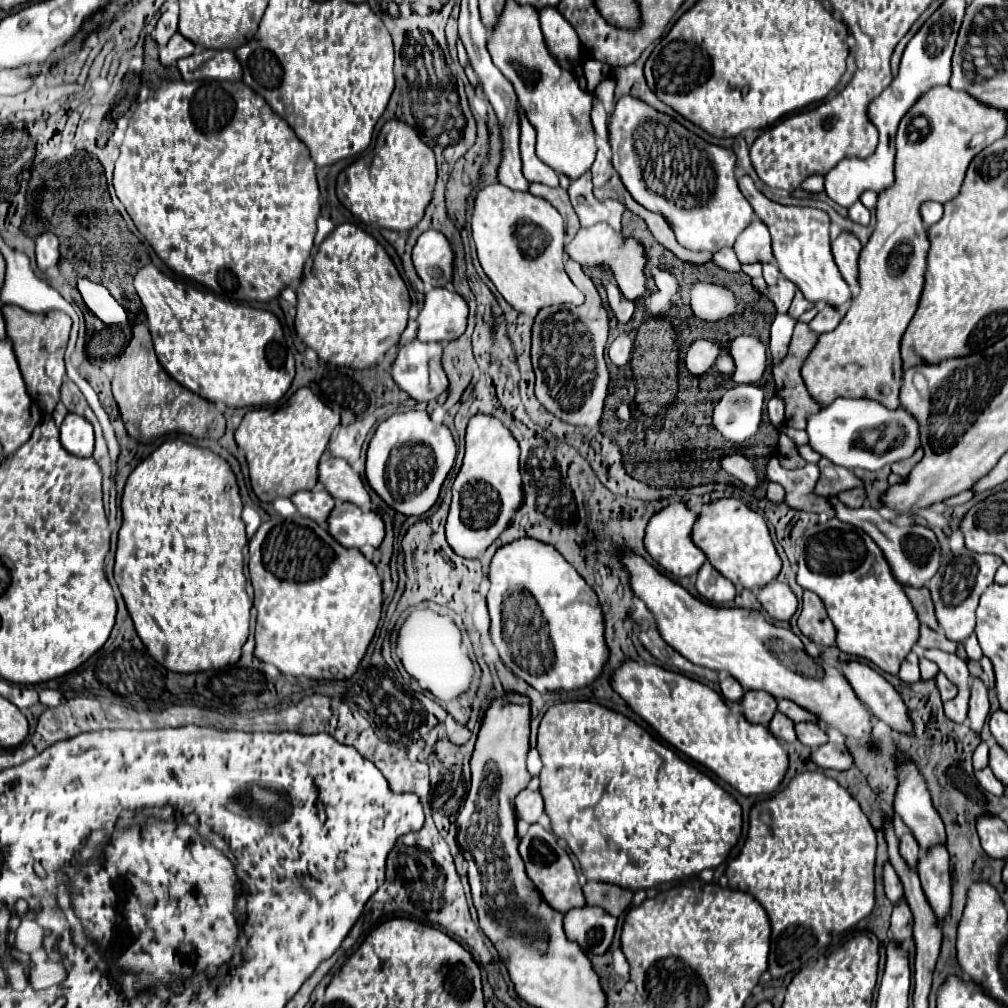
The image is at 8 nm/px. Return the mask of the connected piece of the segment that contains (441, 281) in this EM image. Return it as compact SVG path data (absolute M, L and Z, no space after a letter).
M425 231L413 247L413 265L425 285L445 287L453 281L453 249L441 231Z

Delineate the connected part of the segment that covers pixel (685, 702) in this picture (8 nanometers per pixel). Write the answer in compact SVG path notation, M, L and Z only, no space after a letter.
M625 661L613 675L613 689L667 743L711 769L741 795L771 795L789 769L789 755L767 727L749 723L711 687L657 665Z

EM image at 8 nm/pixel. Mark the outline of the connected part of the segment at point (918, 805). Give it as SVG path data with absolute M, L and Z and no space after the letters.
M903 761L903 765L899 767L899 779L901 779L901 783L899 783L899 789L897 789L897 795L895 795L895 813L909 827L909 831L917 839L921 851L925 853L927 849L933 849L935 845L945 845L947 839L945 839L943 821L941 821L939 813L935 811L935 807L931 805L927 785L925 785L923 777L919 775L919 769L911 761Z

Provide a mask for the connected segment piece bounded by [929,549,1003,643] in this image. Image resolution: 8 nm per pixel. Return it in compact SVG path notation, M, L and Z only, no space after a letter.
M963 549L959 555L947 555L941 561L941 567L937 575L929 581L929 591L935 603L935 613L941 629L945 631L947 639L961 643L965 641L973 629L975 629L975 609L979 605L979 597L983 591L993 583L995 571L1003 565L1001 557L995 557L993 553L971 553L969 549Z

